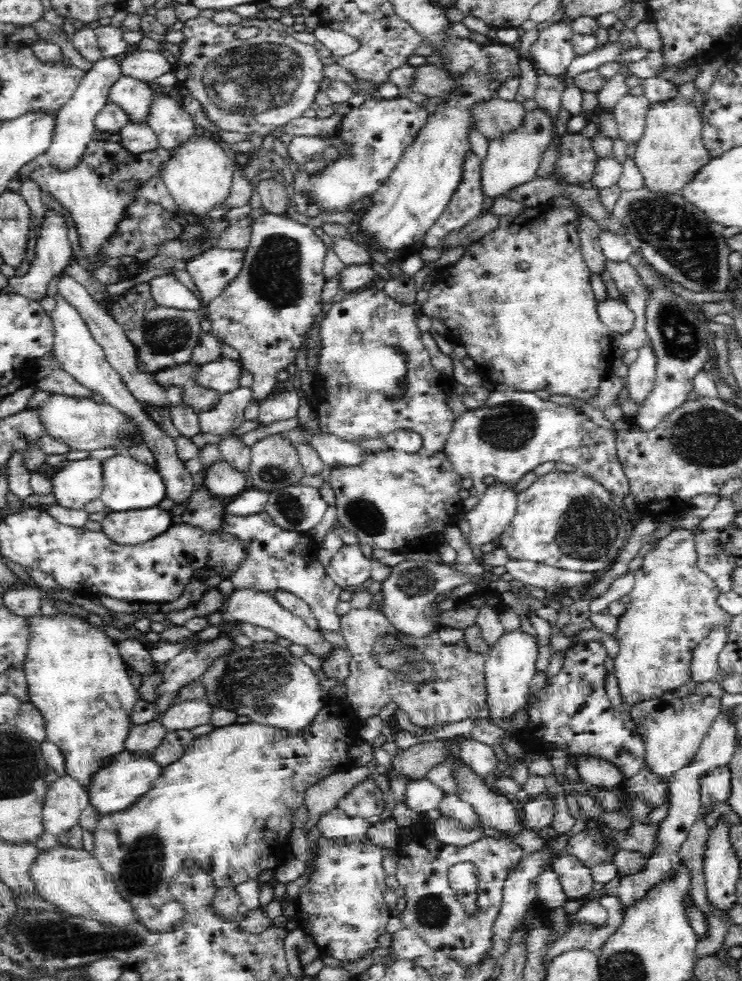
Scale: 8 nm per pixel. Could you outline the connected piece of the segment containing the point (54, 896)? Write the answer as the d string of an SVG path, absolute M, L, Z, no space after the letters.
M58 844L38 854L29 867L28 874L37 896L58 906L66 914L82 915L84 918L118 925L137 922L132 908L117 892L116 885L90 851Z

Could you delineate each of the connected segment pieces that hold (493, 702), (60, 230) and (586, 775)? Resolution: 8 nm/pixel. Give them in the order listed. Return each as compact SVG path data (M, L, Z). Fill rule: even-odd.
M520 628L504 632L498 642L492 646L492 652L485 655L485 684L487 691L487 708L490 720L512 720L520 706L526 704L529 696L529 684L536 673L535 662L541 651L536 639L522 632Z
M44 208L44 220L40 224L35 255L26 274L22 277L14 275L8 279L9 291L14 294L24 295L30 300L42 300L48 296L48 283L54 276L65 272L72 256L72 247L68 241L68 226L65 216Z
M577 757L575 768L583 782L592 787L616 790L626 780L618 766L598 757Z

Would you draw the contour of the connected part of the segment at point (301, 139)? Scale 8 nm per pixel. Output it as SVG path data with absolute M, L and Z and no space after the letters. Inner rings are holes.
M294 136L288 144L288 156L295 164L307 163L314 154L323 154L328 147L334 147L340 155L347 155L350 152L350 145L342 143L337 137L332 138L310 138L308 136Z

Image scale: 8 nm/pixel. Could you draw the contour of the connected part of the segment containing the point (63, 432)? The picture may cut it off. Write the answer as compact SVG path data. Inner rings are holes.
M67 395L49 396L41 403L37 412L44 434L53 436L56 440L65 442L72 450L100 450L100 448L114 448L117 454L126 454L132 446L142 444L144 439L136 423L122 414L112 405L95 402L90 397L70 397Z

